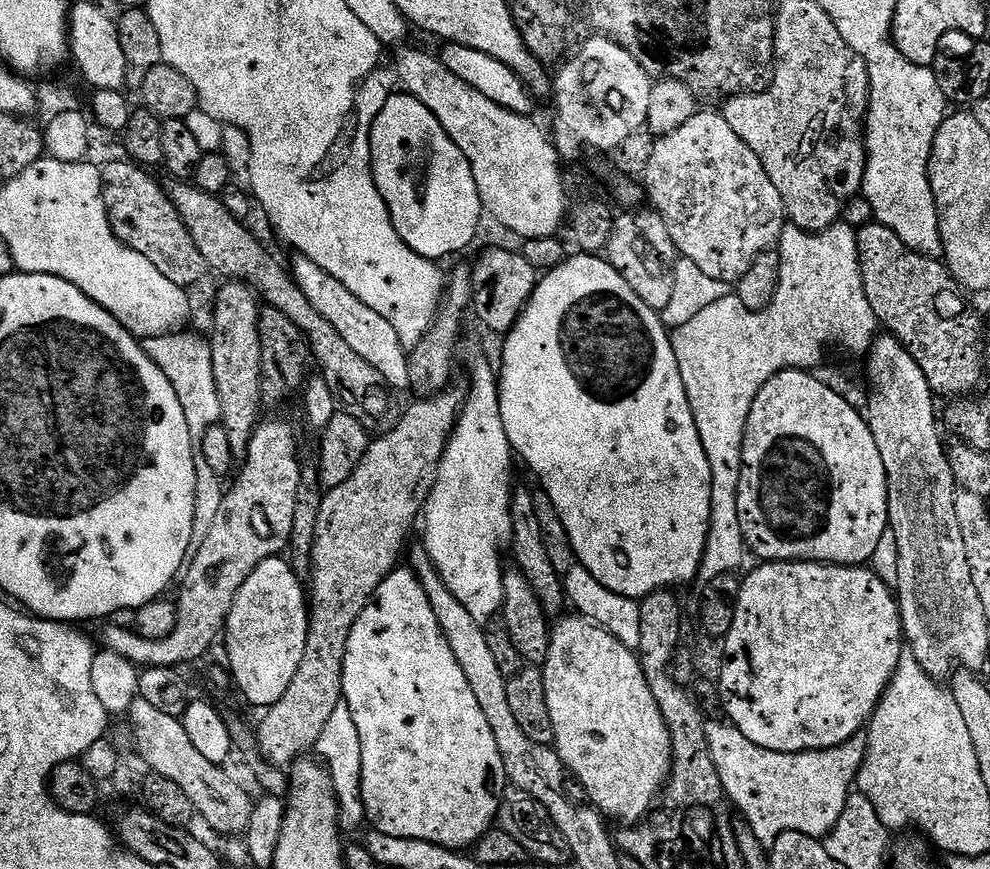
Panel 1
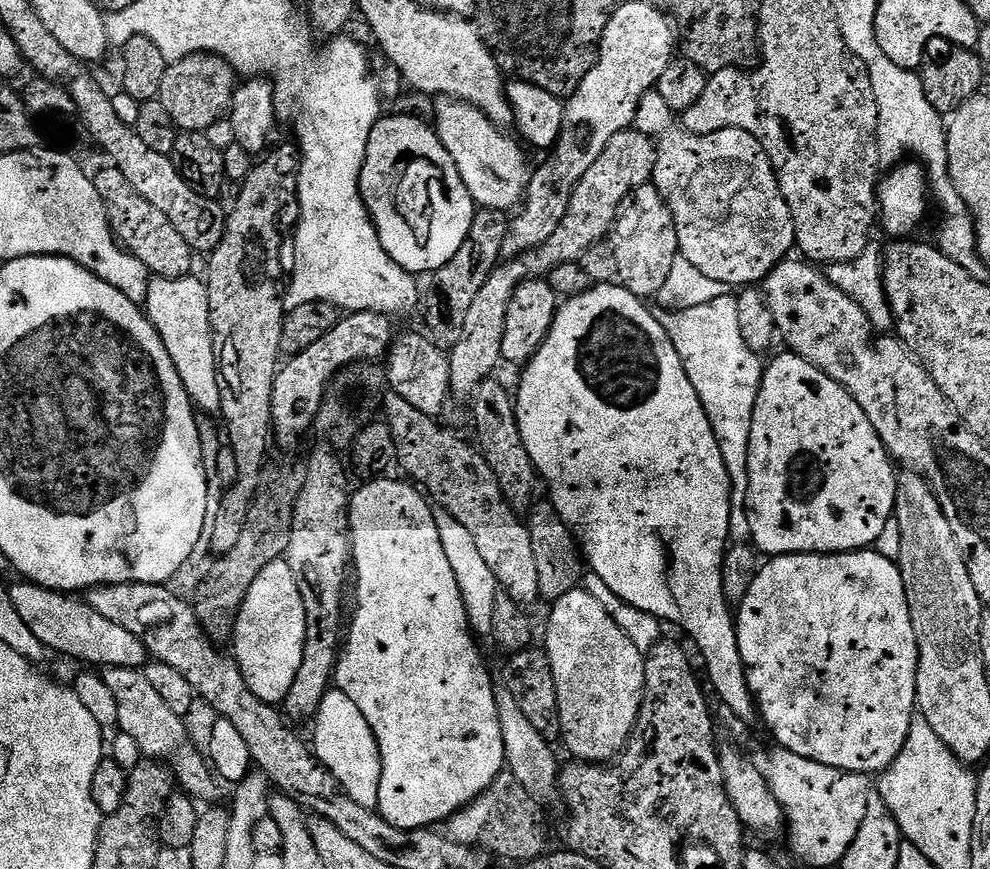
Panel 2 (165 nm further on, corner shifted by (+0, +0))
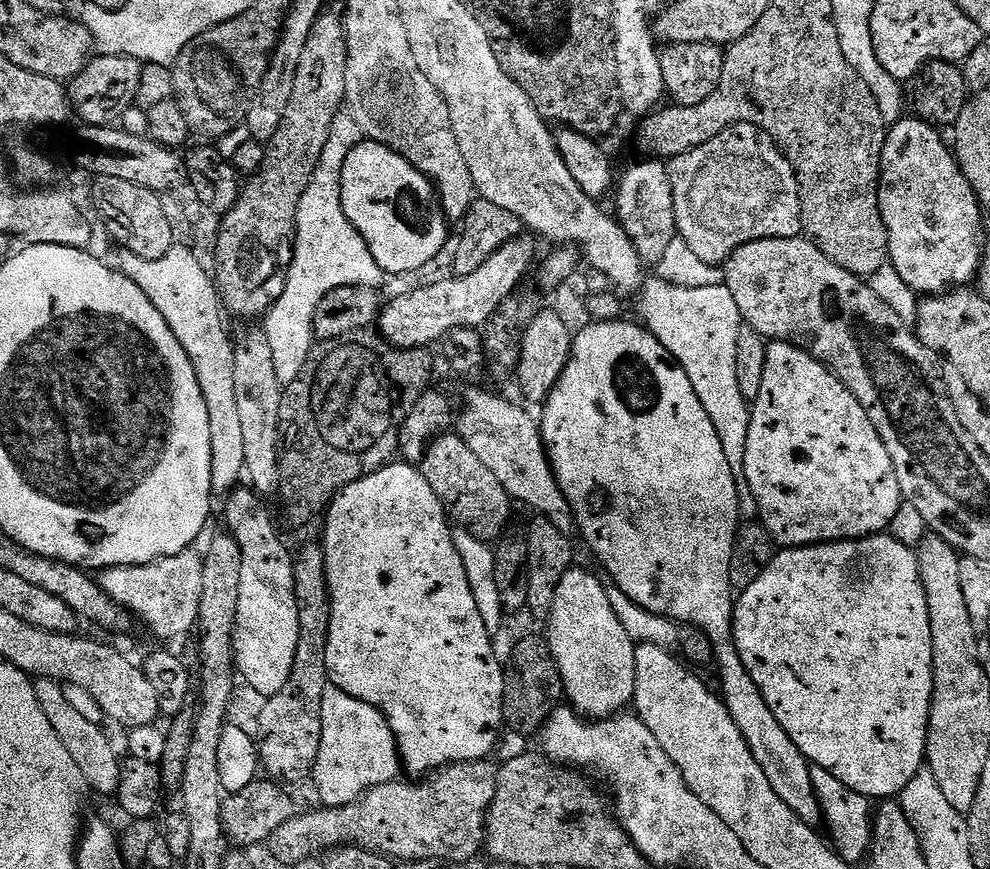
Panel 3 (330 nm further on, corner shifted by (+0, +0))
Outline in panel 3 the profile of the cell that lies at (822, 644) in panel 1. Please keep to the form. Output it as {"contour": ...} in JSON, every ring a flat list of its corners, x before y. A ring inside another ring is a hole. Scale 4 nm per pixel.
{"contour":[[877,534,865,536,863,540,833,540,830,544,810,544,806,548,784,548,777,551,773,555,772,561,766,566,766,570,762,570,762,574,758,574,758,578,754,578,754,582,750,582,750,586,743,588,735,597,732,609,732,640,736,643,736,649,750,674,750,678,754,678,754,686,758,686,758,690,762,690,762,698,766,698,766,706,770,706,774,718,778,718,782,730,786,730,786,734,790,734,794,746,798,746,798,750,802,750,802,754,815,767,830,770,834,777,845,783,850,790,857,791,858,794,868,797,872,802,883,802,889,798,899,797,904,787,910,782,910,778,914,778,914,774,918,774,920,769,925,767,928,754,928,723,930,722,930,706,932,705,932,691,934,690,934,670,932,669,934,650,932,649,932,635,930,634,930,610,926,606,926,590,922,586,922,578,918,574,918,558,915,551,907,548,901,540,896,540,890,534]]}

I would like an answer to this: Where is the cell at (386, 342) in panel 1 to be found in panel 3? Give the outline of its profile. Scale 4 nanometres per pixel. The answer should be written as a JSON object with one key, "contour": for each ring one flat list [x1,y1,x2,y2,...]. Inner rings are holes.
{"contour":[[472,392,468,396,468,409,460,416,458,434,464,439,466,446,470,446,470,450,474,450,480,461,494,473,494,478,502,482,517,505,525,504,526,507,533,508,533,513,554,522,558,530,575,533,576,516,570,510,548,460,548,451,544,448,544,437,540,435,537,417,532,417,527,412,529,409,524,408,511,404,504,396]]}

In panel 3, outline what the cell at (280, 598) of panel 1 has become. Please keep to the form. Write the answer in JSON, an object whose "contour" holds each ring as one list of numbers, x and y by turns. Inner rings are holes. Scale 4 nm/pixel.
{"contour":[[237,486,228,493,223,504,227,531,242,550,242,582,238,582,238,614,236,632,232,636,234,668,243,683,245,680,260,698,267,698,286,686,286,678,290,678,290,670,294,670,294,654,298,650,298,602,292,569,294,556,280,541,272,512,264,505,267,504,265,497,255,488]]}

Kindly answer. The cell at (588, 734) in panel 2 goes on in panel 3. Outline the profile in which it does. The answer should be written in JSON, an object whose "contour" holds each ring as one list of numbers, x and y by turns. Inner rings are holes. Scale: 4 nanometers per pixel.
{"contour":[[573,566,558,582,552,613,546,617,546,639,562,674,564,695,581,715,603,718,632,704,636,677,636,644,618,622,606,598,606,584,592,572]]}

